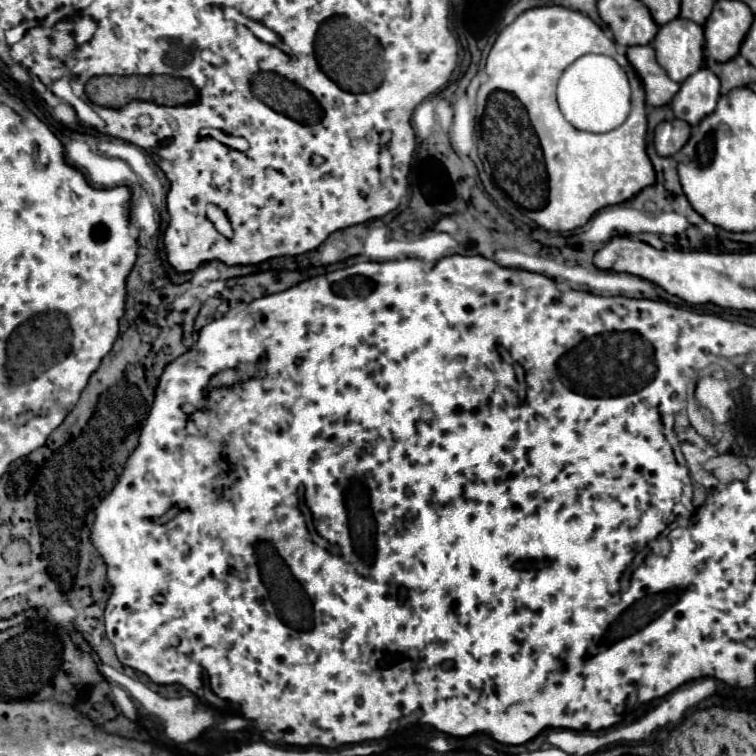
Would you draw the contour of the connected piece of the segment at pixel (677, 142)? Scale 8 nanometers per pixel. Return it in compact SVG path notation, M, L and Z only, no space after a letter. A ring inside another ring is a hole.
M684 120L660 122L654 130L654 146L660 156L674 156L690 138L690 126Z

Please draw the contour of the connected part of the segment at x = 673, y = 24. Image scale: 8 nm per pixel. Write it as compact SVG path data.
M676 18L660 26L652 46L656 50L658 64L672 80L682 82L702 66L704 30L692 20Z

